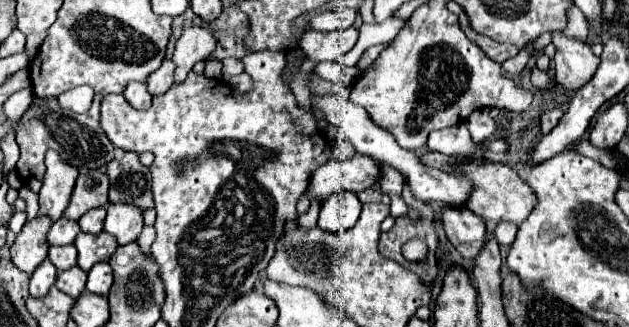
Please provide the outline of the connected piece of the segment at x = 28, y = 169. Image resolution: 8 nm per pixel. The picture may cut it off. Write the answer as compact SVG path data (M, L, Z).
M94 95L92 107L86 113L78 115L68 109L42 111L44 101L36 99L36 103L32 103L32 107L24 113L24 117L16 129L16 141L20 145L20 161L18 161L16 171L34 193L40 191L42 179L46 173L46 165L44 165L46 149L58 151L66 163L72 163L72 167L88 169L88 171L100 169L114 159L114 143L110 143L110 139L106 137L106 133L100 127L100 101L102 101L102 97Z

